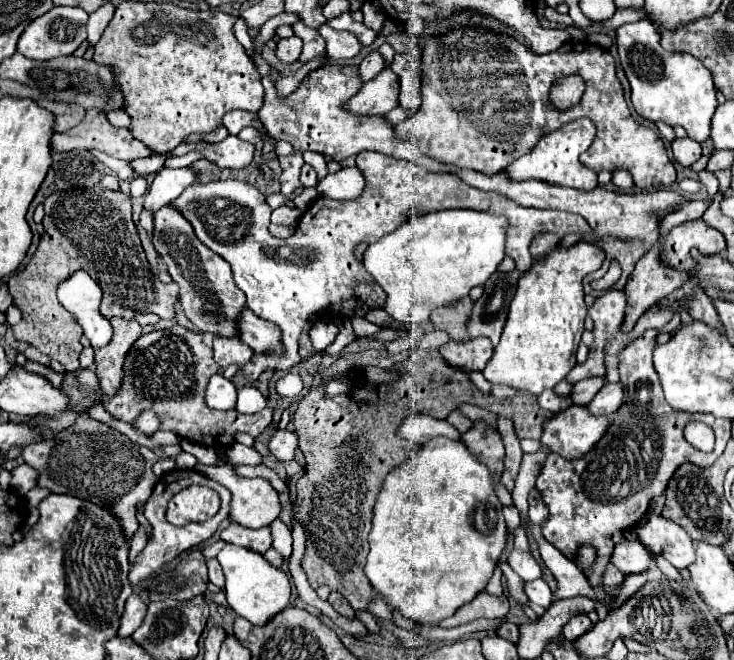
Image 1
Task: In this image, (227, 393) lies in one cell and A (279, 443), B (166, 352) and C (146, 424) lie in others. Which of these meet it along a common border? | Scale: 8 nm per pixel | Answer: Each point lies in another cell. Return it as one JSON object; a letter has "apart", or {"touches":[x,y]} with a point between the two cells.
{"A":"apart","B":{"touches":[205,397]},"C":"apart"}

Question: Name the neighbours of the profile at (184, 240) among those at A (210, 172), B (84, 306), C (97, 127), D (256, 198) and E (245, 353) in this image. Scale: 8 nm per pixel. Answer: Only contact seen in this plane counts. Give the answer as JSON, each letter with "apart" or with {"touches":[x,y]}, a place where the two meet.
{"A":"apart","B":"apart","C":"apart","D":{"touches":[213,252]},"E":{"touches":[226,337]}}

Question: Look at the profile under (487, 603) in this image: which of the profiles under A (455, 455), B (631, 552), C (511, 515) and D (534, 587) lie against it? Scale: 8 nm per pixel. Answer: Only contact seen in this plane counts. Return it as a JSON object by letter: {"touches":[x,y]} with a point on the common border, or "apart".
{"A":{"touches":[460,606]},"B":"apart","C":"apart","D":"apart"}

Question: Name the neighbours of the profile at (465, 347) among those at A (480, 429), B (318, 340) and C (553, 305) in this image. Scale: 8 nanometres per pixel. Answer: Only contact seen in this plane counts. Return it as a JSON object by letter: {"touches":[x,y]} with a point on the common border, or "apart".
{"A":"apart","B":"apart","C":{"touches":[488,360]}}

